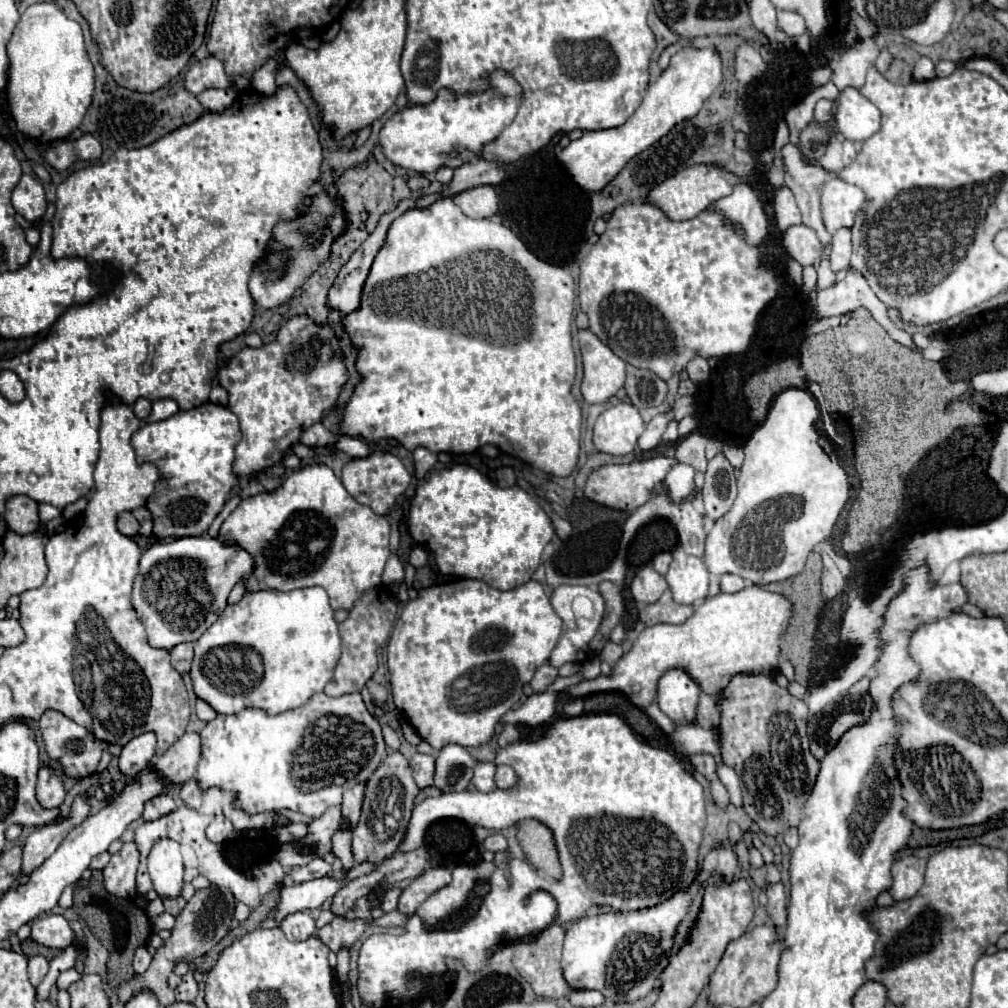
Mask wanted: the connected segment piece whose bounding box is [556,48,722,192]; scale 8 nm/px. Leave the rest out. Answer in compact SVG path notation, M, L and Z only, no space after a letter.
M684 48L672 56L670 66L654 84L648 86L642 104L622 126L584 132L578 140L572 140L560 154L556 154L556 160L570 180L574 180L574 184L578 184L584 192L600 192L634 156L666 136L674 124L694 118L720 82L722 64L714 48Z

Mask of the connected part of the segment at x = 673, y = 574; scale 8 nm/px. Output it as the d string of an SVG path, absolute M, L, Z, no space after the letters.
M698 556L674 560L664 578L678 604L696 604L708 594L708 570Z

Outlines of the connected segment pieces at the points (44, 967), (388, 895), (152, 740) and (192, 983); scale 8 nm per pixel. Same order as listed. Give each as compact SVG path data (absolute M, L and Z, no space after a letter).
M32 956L28 962L28 976L32 986L38 986L46 976L46 972L48 972L48 960L42 956Z
M390 888L390 890L386 890L384 896L382 896L382 900L380 900L380 908L382 908L384 912L392 912L392 910L396 910L400 892L402 892L400 888Z
M144 732L136 738L132 738L120 754L120 770L124 776L136 776L142 772L152 756L156 756L156 734L154 732Z
M191 963L188 974L182 978L182 984L176 988L176 1000L192 1002L192 1000L198 996L198 984L196 984L196 980L194 980L195 969L195 965Z

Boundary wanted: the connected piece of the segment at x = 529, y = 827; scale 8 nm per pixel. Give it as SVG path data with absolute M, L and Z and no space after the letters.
M522 820L518 822L518 844L524 850L524 856L536 870L548 874L552 878L560 878L560 862L558 852L552 840L552 832L540 824L538 820Z

